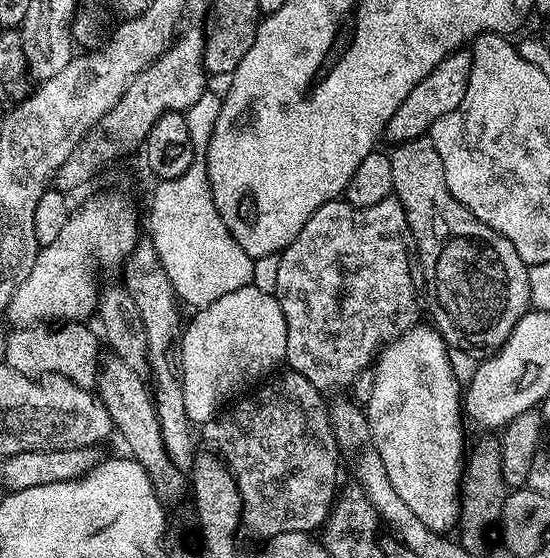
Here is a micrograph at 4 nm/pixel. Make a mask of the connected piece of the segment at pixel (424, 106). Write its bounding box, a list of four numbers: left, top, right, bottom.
[385,50,472,146]

